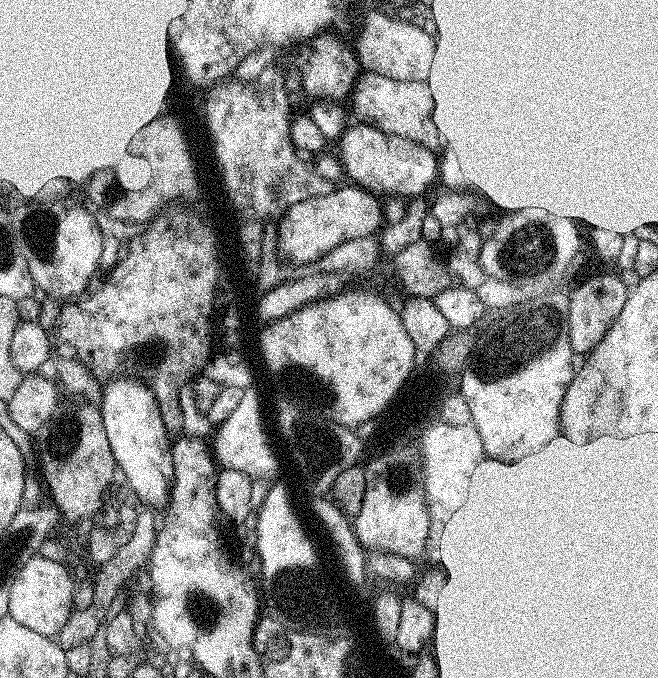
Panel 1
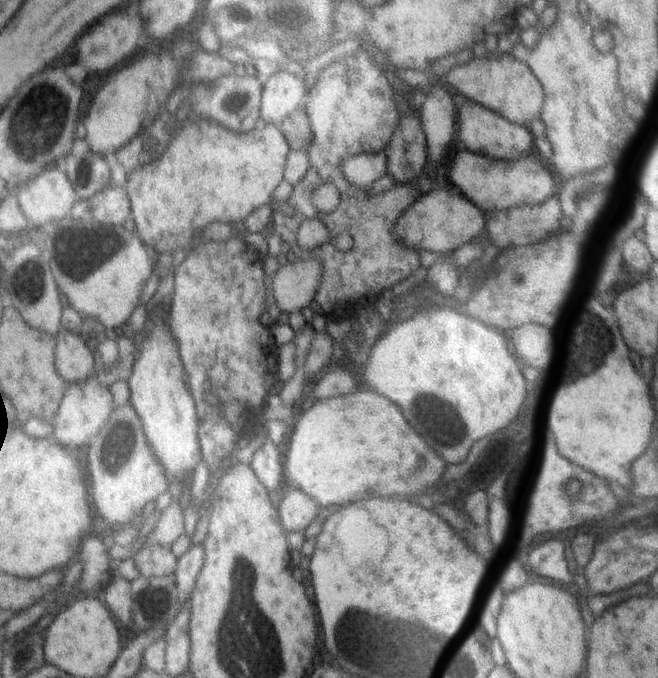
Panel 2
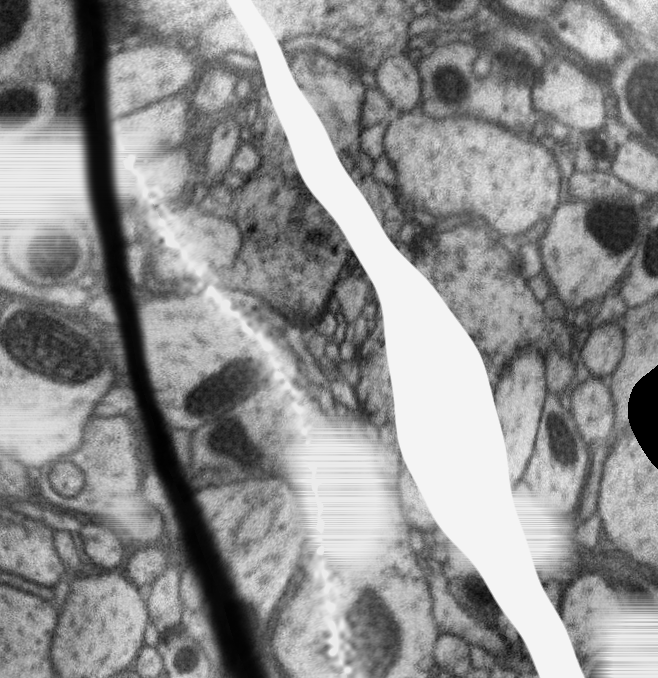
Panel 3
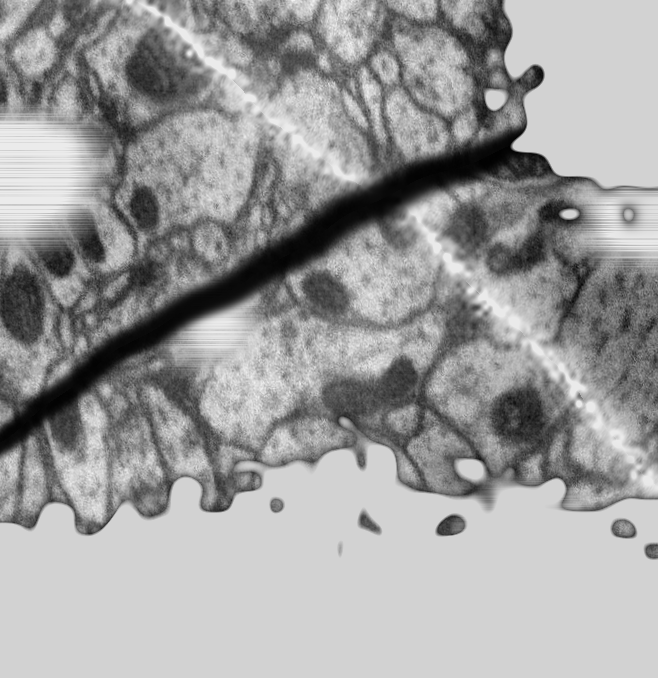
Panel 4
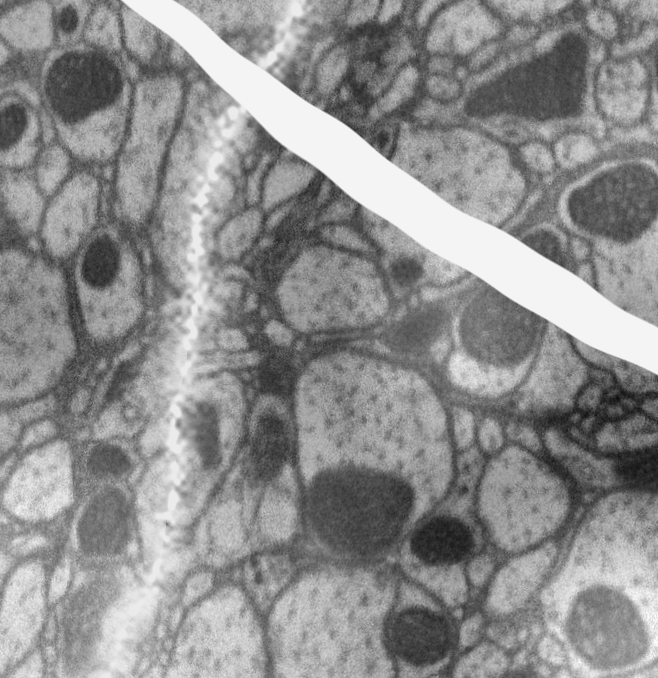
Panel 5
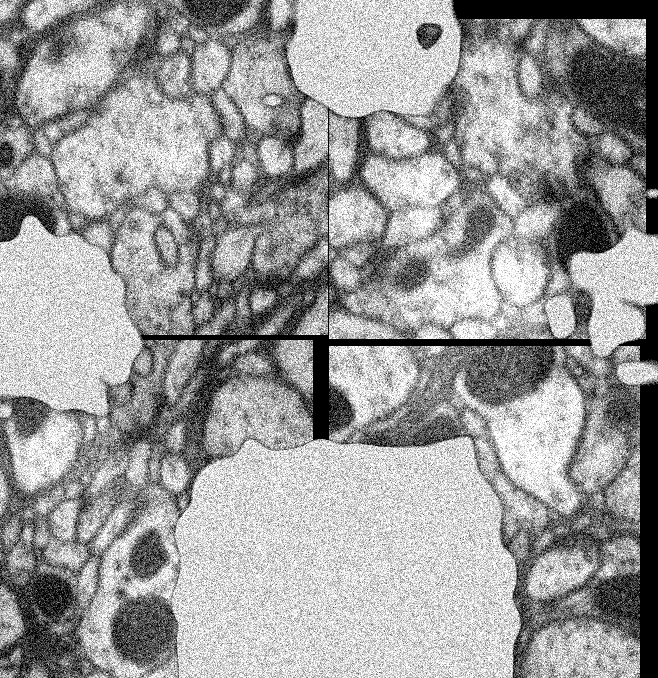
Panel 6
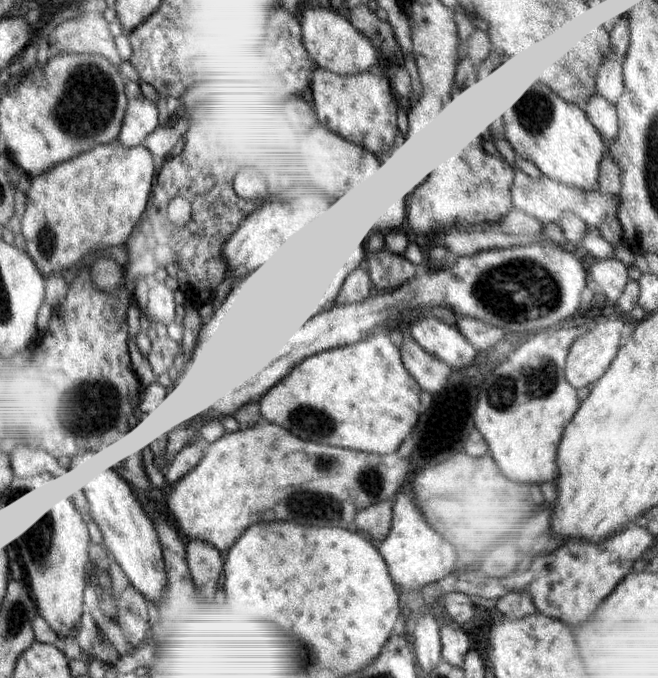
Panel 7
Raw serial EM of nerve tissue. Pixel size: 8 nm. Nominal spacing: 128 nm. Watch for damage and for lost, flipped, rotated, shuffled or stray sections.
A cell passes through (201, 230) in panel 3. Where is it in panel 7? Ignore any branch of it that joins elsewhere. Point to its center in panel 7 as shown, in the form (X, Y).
(275, 235)

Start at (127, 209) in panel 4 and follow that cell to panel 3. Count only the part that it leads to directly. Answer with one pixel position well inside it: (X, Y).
(457, 168)

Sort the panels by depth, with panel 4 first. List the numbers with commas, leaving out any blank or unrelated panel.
4, 7, 1, 3, 2, 6, 5

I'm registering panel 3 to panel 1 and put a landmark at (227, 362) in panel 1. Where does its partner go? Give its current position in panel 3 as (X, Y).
(354, 414)

